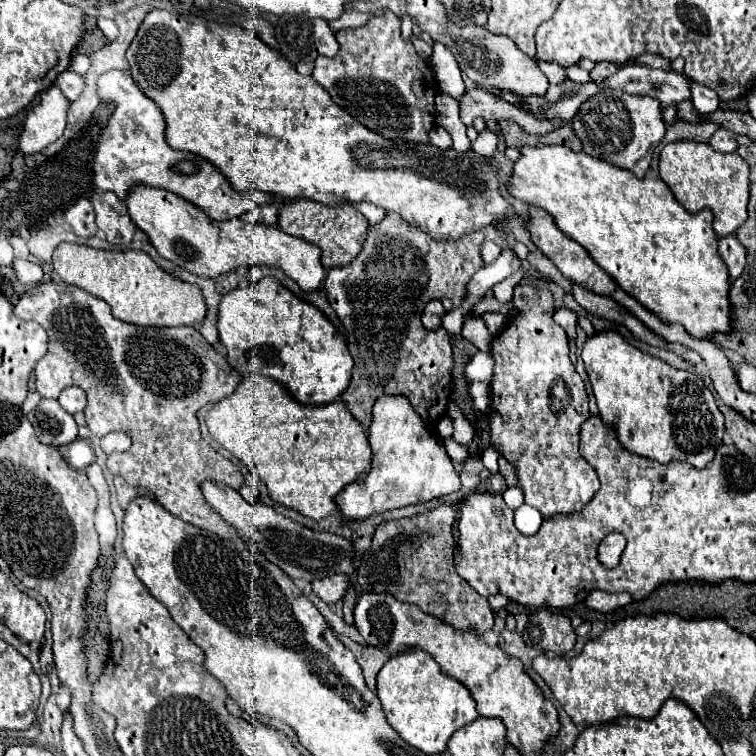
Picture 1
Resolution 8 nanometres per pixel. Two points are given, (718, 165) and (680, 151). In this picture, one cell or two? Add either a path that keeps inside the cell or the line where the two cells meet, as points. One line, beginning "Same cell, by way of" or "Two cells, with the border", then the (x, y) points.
Same cell, by way of (715, 173), (702, 170)

